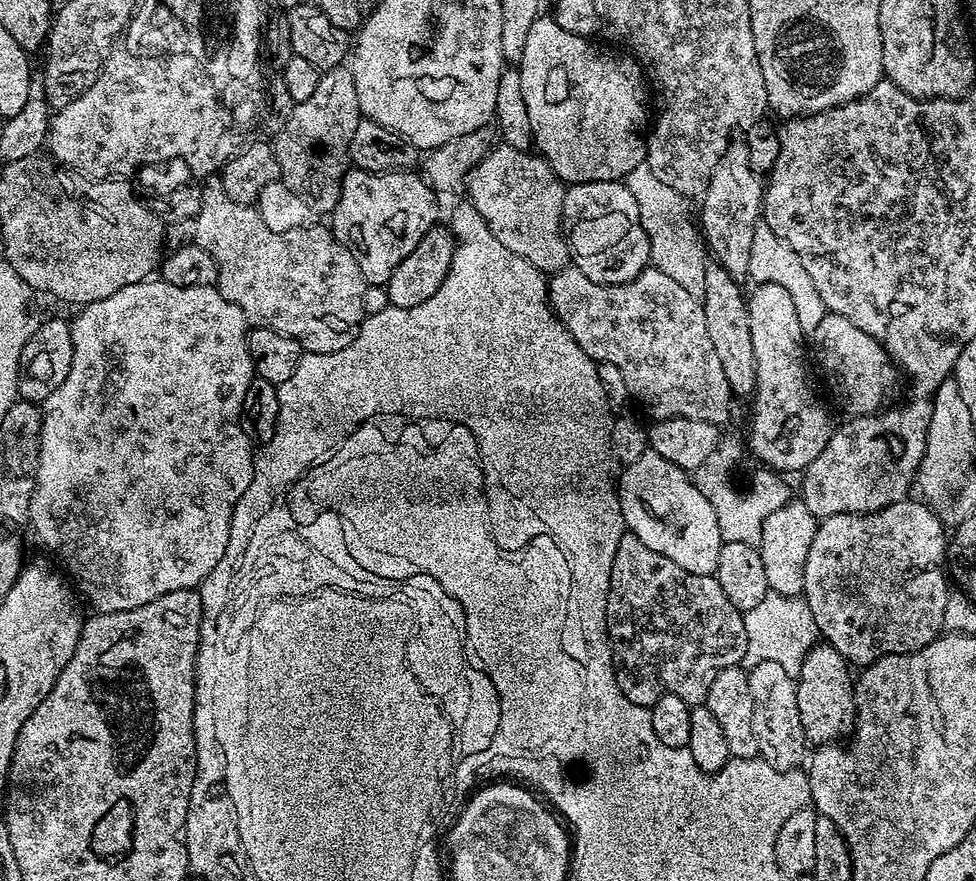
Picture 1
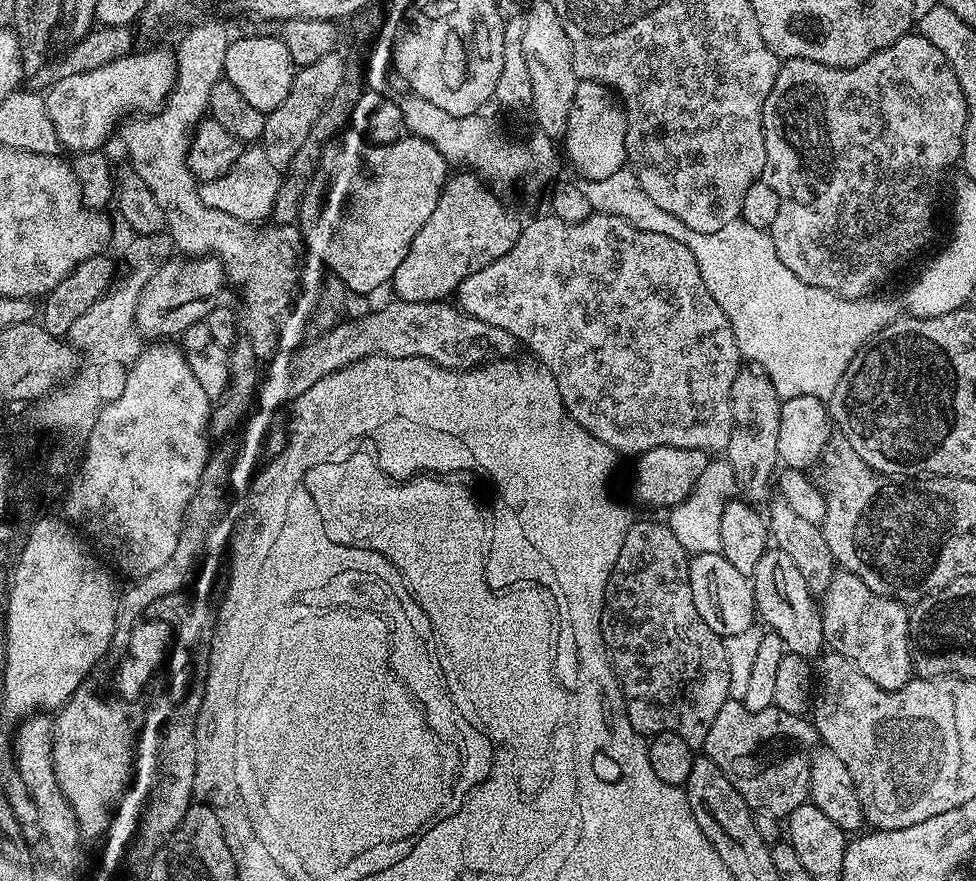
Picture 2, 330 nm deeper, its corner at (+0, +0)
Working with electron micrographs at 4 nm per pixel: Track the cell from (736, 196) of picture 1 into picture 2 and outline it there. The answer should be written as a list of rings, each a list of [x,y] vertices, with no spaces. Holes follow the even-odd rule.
[[[752,366],[741,367],[734,378],[734,386],[730,386],[732,429],[726,449],[726,459],[728,465],[734,470],[737,489],[752,502],[764,499],[767,501],[768,487],[771,484],[773,487],[774,484],[774,473],[777,471],[780,458],[778,418],[781,403],[780,395],[774,390],[768,376]],[[772,471],[774,471],[773,476]]]

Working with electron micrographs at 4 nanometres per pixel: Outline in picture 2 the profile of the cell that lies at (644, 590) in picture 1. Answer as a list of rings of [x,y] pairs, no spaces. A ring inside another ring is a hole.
[[[640,520],[629,523],[626,542],[620,544],[618,558],[612,561],[612,573],[606,586],[604,595],[604,609],[602,610],[602,638],[604,639],[604,650],[612,663],[613,677],[620,684],[620,695],[622,697],[622,710],[628,716],[628,726],[633,728],[637,734],[651,738],[657,732],[673,732],[683,738],[694,750],[703,749],[706,742],[706,734],[710,734],[710,725],[714,723],[714,717],[718,710],[730,699],[730,662],[726,658],[726,646],[721,636],[714,634],[706,622],[698,614],[694,606],[694,598],[690,590],[690,574],[688,573],[688,562],[690,556],[685,552],[682,542],[674,538],[674,534],[668,529],[667,523],[656,520]]]

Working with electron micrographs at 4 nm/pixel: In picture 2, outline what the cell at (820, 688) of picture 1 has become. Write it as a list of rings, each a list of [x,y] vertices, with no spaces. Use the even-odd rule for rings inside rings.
[[[775,546],[769,547],[768,551],[762,554],[758,566],[754,566],[750,579],[759,619],[764,619],[768,623],[767,627],[776,632],[778,638],[782,638],[785,649],[805,658],[819,657],[825,643],[818,600],[806,586],[790,554]]]

